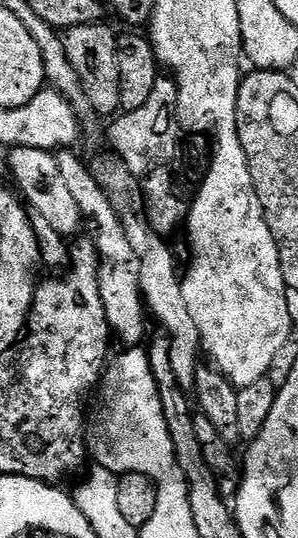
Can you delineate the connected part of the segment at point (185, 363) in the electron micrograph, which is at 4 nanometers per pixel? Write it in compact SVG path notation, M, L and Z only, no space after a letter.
M107 155L94 165L96 181L106 191L110 203L114 203L114 211L122 219L122 227L125 228L126 238L134 247L135 254L142 265L141 291L147 312L161 325L163 336L170 343L170 364L174 366L174 379L184 390L188 391L195 386L196 371L199 358L202 353L198 327L194 324L194 318L186 307L186 299L182 296L182 273L176 270L176 257L172 249L167 245L165 238L152 229L148 222L148 214L144 208L144 194L138 179L124 166L123 161L115 155Z

